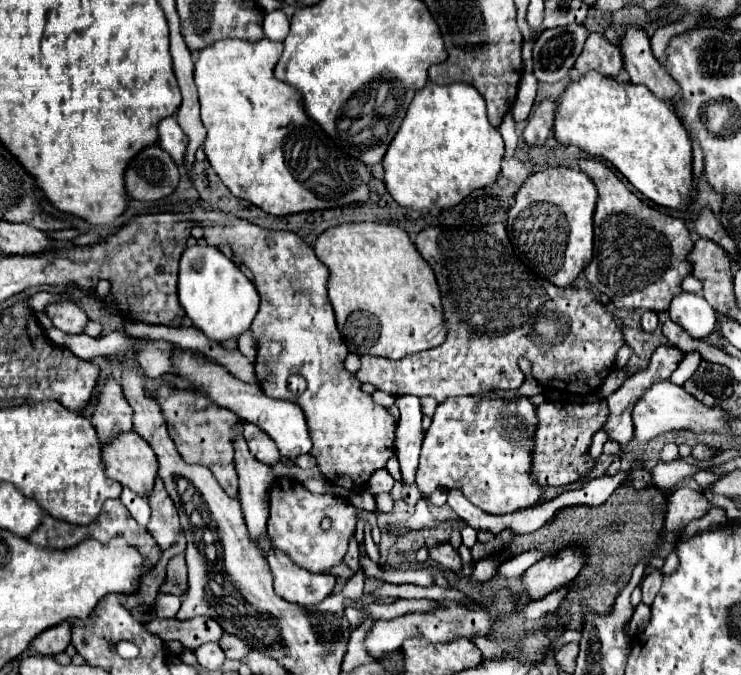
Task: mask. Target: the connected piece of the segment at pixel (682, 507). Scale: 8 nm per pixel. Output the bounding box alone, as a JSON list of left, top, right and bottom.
[663,488,709,534]

